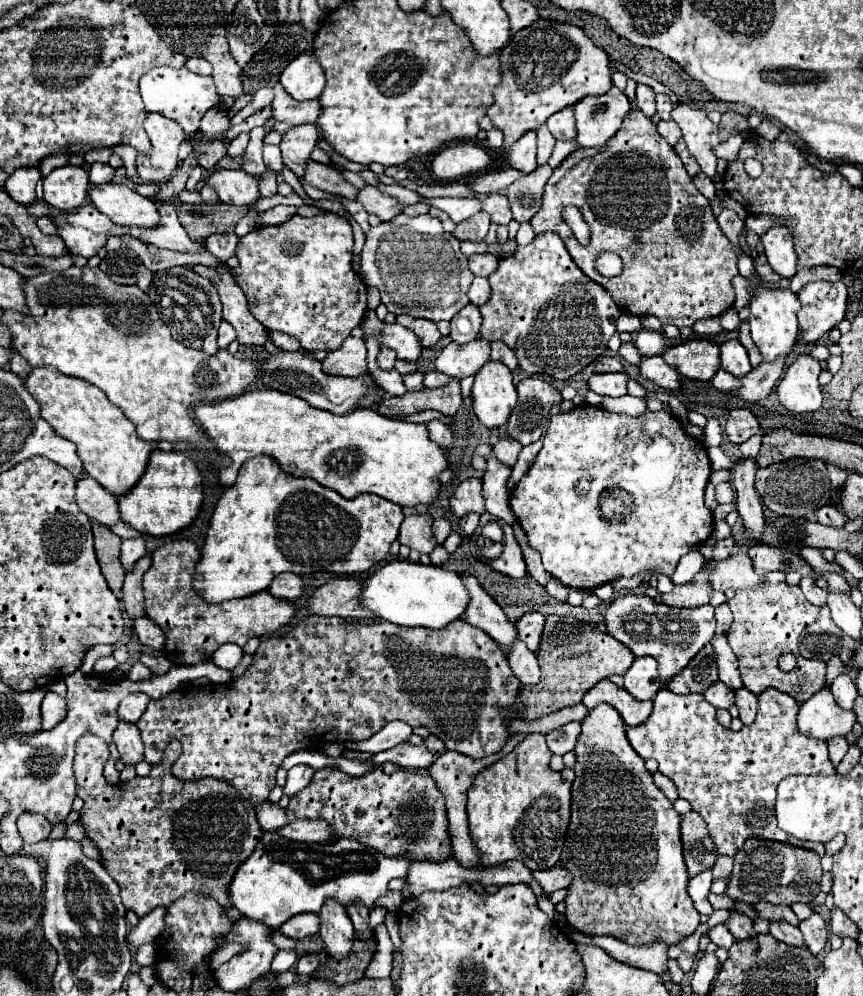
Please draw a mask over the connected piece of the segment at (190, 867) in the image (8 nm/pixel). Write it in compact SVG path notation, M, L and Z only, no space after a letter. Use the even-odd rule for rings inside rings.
M87 734L87 736L81 736L77 740L77 754L75 754L75 762L73 762L73 770L75 770L75 778L77 778L77 796L85 802L81 812L79 812L79 820L85 828L85 834L95 842L95 846L99 848L101 852L101 858L99 862L103 864L103 868L107 868L107 872L111 872L111 878L119 884L121 888L121 902L127 910L133 910L139 918L147 916L153 908L157 906L169 906L171 902L187 896L187 894L203 894L203 896L209 896L209 898L215 898L221 906L229 908L231 902L227 900L227 884L231 884L231 876L235 876L235 868L239 868L239 864L243 864L243 860L247 860L247 856L251 856L251 852L255 850L263 830L259 828L259 822L257 822L257 828L255 828L255 810L253 810L253 804L245 798L241 798L237 794L237 790L229 784L229 782L223 782L223 780L213 780L213 778L203 778L203 780L197 780L197 782L181 782L177 780L173 774L171 774L171 764L181 756L181 744L177 740L173 740L167 748L165 748L165 758L159 766L153 766L151 768L151 776L147 778L141 778L137 776L135 780L131 782L123 782L123 784L107 784L105 778L103 778L103 757L109 757L109 749L107 743L95 736L95 734ZM251 828L257 830L257 836L251 836Z

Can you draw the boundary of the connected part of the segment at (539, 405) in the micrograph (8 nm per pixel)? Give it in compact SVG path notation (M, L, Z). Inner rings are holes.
M541 378L521 380L517 384L517 392L519 400L509 416L507 432L513 440L519 440L523 446L527 446L541 438L549 424L549 410L563 398L561 392Z

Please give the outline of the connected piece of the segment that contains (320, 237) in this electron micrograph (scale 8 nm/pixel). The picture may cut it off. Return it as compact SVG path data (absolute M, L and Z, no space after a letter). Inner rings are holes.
M317 214L311 218L293 216L281 226L265 226L249 232L239 244L239 266L233 270L239 288L247 296L249 312L267 328L285 332L301 340L303 350L337 350L355 326L361 324L367 310L365 284L351 268L353 228L337 214Z

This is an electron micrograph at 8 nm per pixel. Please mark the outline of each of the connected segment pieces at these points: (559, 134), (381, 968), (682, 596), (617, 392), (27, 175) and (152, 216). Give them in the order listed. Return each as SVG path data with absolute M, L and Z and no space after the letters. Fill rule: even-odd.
M563 108L561 112L555 112L555 116L547 120L547 126L555 136L555 140L575 140L577 130L575 130L573 108Z
M379 924L375 928L375 942L377 942L377 952L365 970L365 978L385 978L391 974L393 948L391 948L391 938L387 934L385 924Z
M699 572L689 584L675 586L669 594L661 594L661 602L677 608L695 608L709 604L711 586L707 582L707 572Z
M593 374L587 380L589 388L601 396L625 396L627 394L627 374Z
M19 168L7 178L5 190L15 202L27 206L27 204L35 202L35 186L37 186L39 178L41 176L39 176L37 168Z
M89 184L87 194L93 206L119 226L155 228L159 224L157 204L133 192L127 184Z

